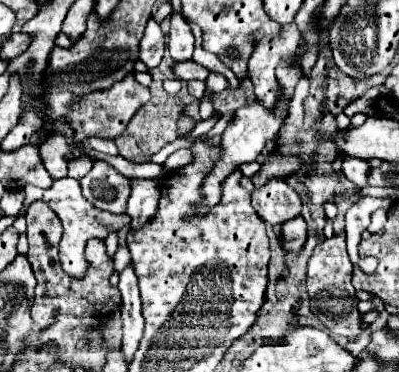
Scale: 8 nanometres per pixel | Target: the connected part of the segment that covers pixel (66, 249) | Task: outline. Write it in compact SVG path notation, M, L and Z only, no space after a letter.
M65 177L65 179L55 179L51 189L39 189L35 185L25 185L25 201L23 201L23 207L27 207L29 203L33 203L35 199L43 199L57 215L59 219L63 221L63 239L61 239L61 247L59 247L59 259L61 259L61 265L67 273L71 273L73 277L81 277L85 271L87 271L87 261L85 261L85 243L87 239L91 237L97 237L97 239L105 239L111 231L119 231L123 229L125 225L131 223L131 219L127 217L127 213L123 215L111 215L111 213L103 213L99 209L95 209L95 205L91 205L83 193L81 193L81 185L77 179L71 179L71 177Z

